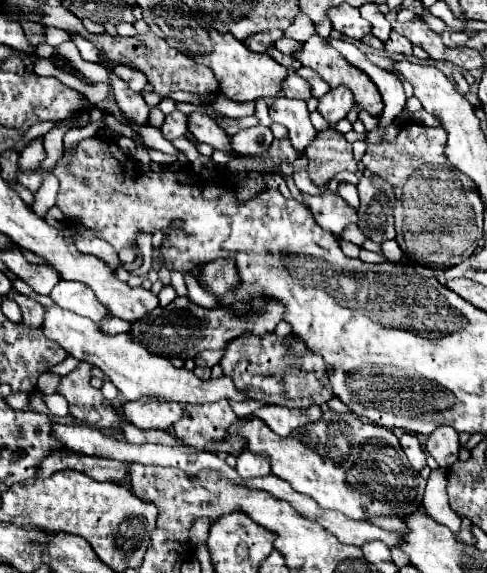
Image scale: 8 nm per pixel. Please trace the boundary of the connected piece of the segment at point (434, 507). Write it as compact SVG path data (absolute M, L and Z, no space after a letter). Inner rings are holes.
M435 469L431 471L423 495L423 505L427 507L429 515L449 529L461 529L461 519L459 515L451 509L447 501L447 471L445 469Z

